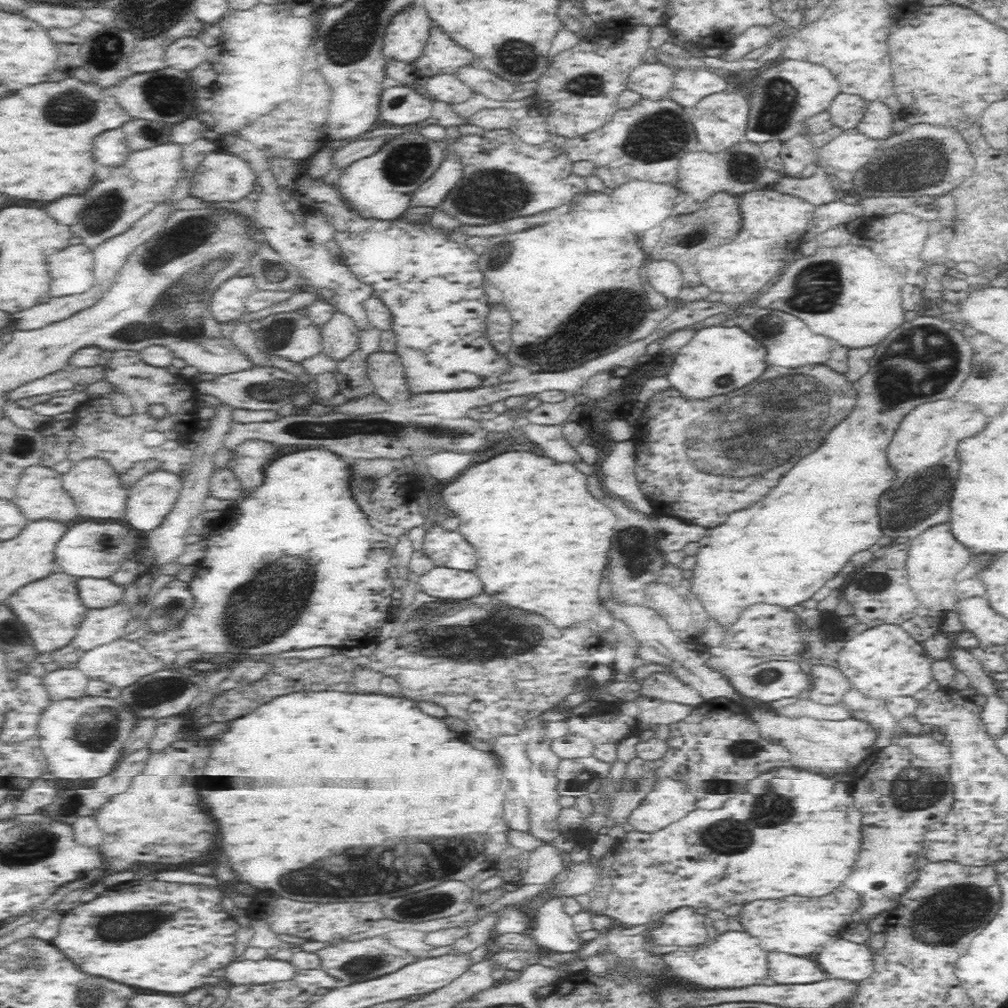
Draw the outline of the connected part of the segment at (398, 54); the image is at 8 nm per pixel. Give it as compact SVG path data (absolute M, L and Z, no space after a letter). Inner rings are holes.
M410 6L408 10L402 9L400 12L396 12L388 20L388 26L384 28L382 54L389 59L409 61L415 59L425 46L431 28L432 22L428 14L426 14L426 10L414 10L414 6Z

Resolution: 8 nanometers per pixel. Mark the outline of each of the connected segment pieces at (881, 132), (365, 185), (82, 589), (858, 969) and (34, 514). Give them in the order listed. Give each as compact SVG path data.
M868 102L867 106L856 130L879 142L890 138L892 132L898 130L898 128L892 128L894 120L892 120L890 108L884 106L882 102Z
M416 128L396 130L394 138L375 155L345 167L337 187L345 201L353 206L360 216L392 220L410 208L413 193L436 172L436 168L444 160L444 154L441 137L427 134L424 137Z
M77 579L76 589L82 604L89 609L114 606L122 600L124 587L118 586L110 579Z
M855 932L831 939L813 959L827 978L856 982L868 978L874 966L871 944Z
M29 463L25 467L24 472L21 472L20 480L17 481L13 501L20 507L24 517L29 522L50 520L51 522L70 525L80 519L74 501L64 490L62 473L44 465Z

